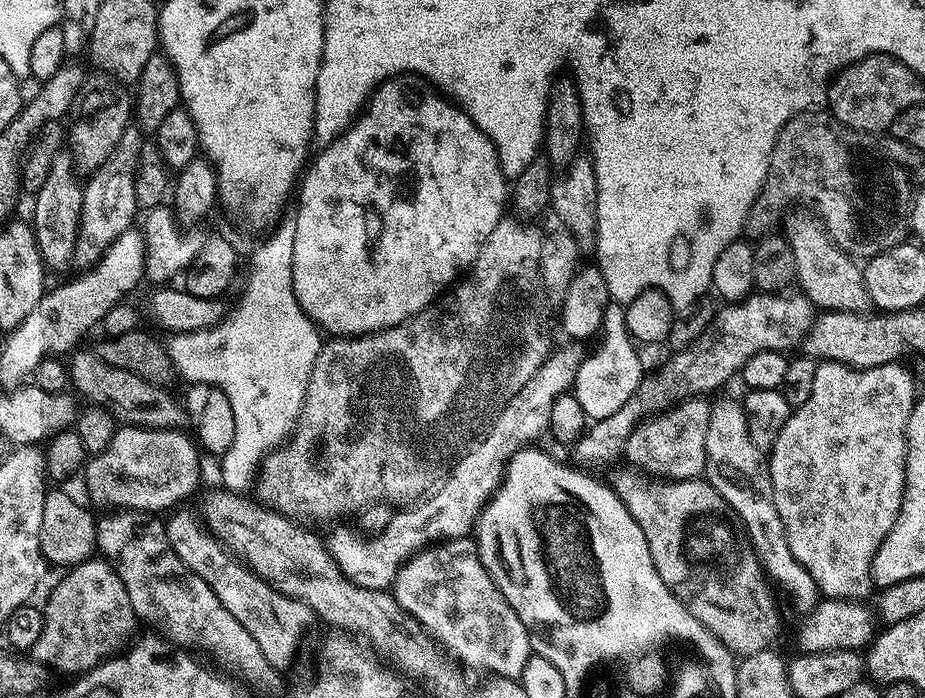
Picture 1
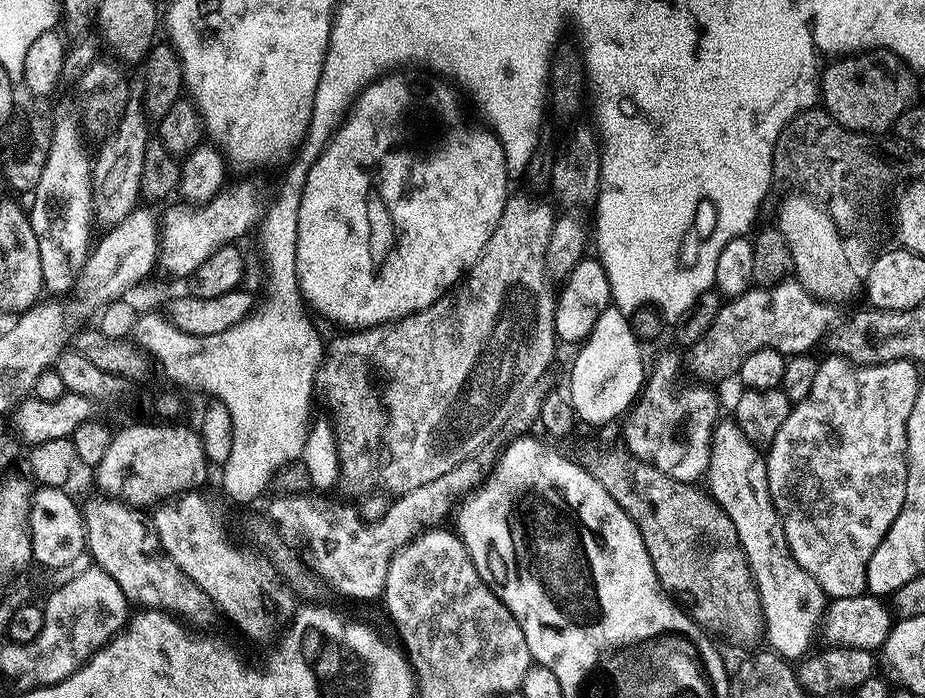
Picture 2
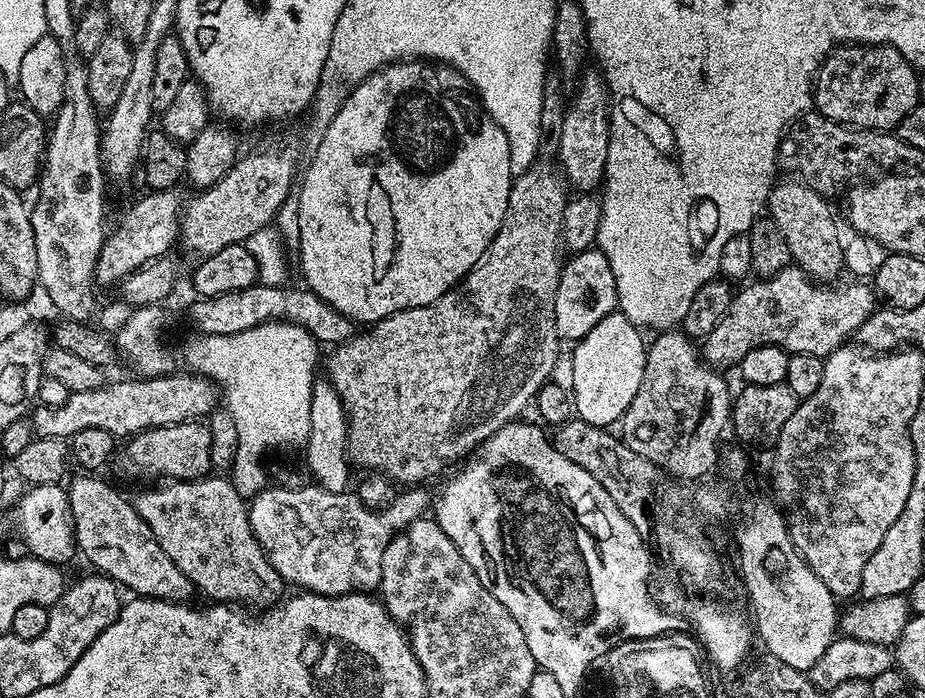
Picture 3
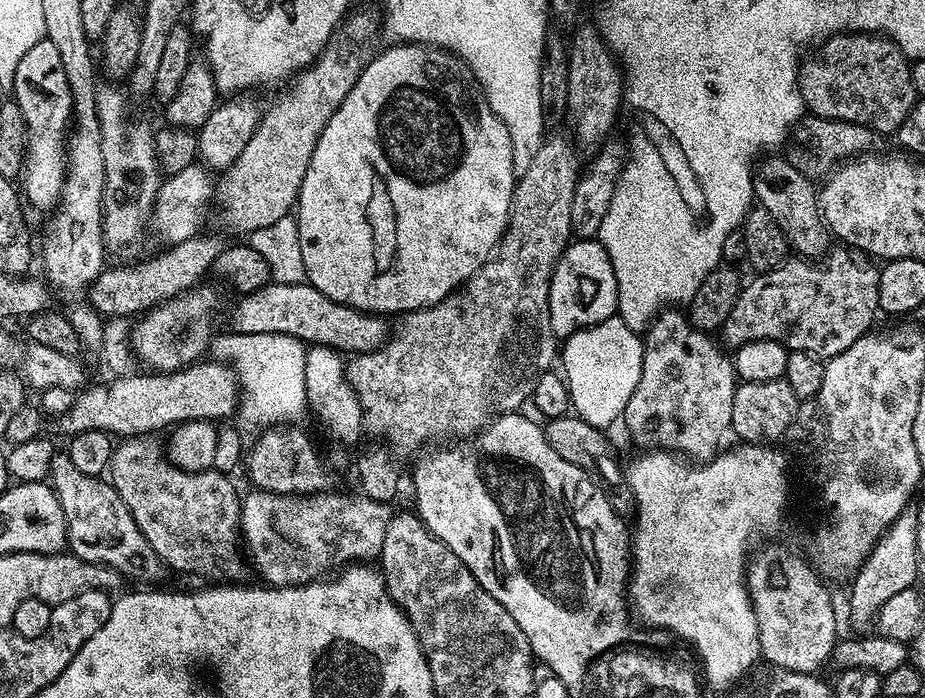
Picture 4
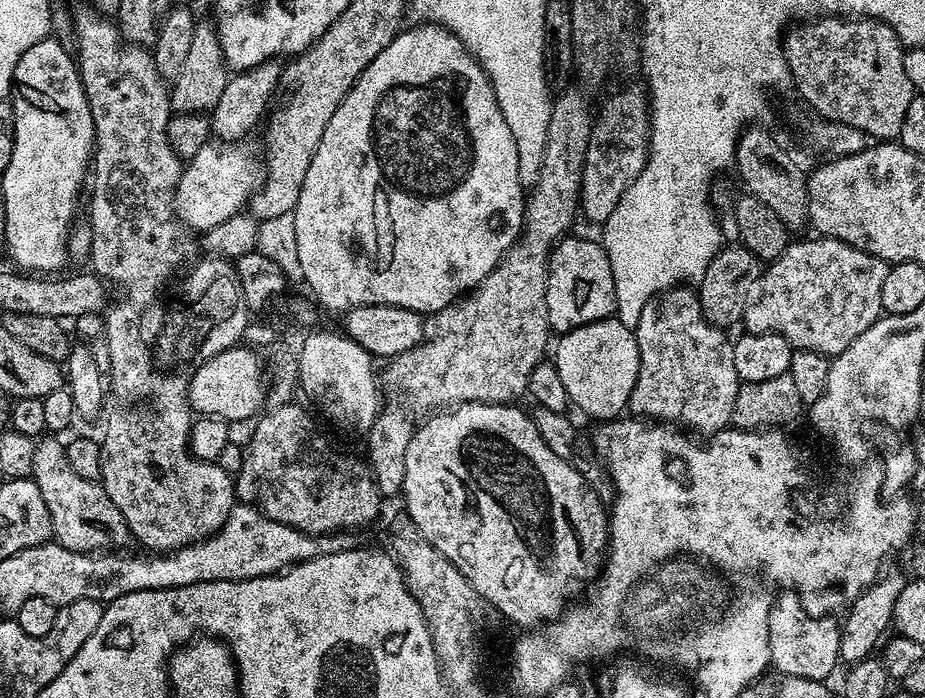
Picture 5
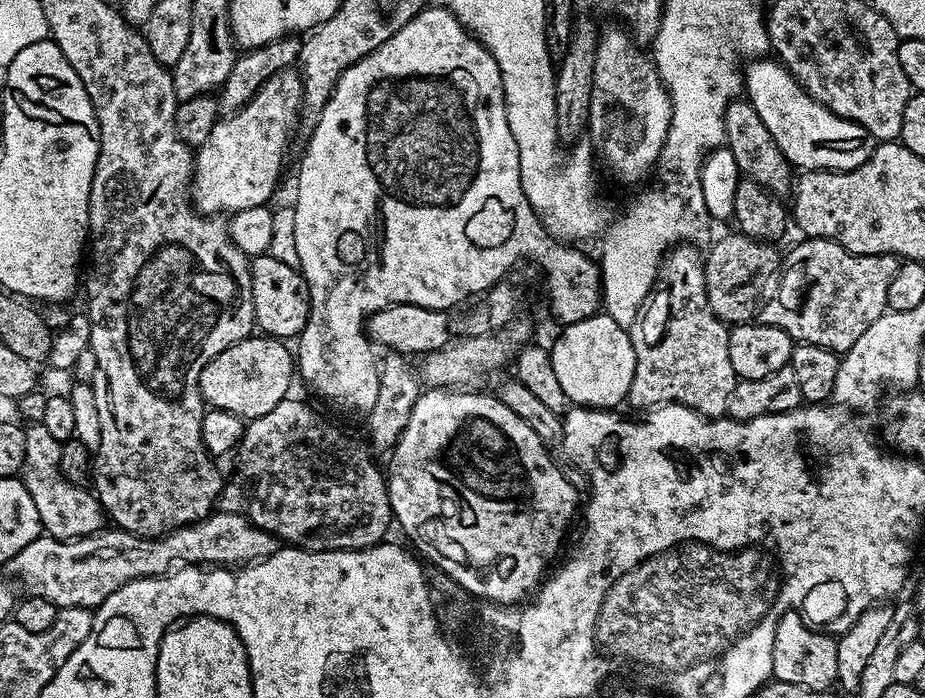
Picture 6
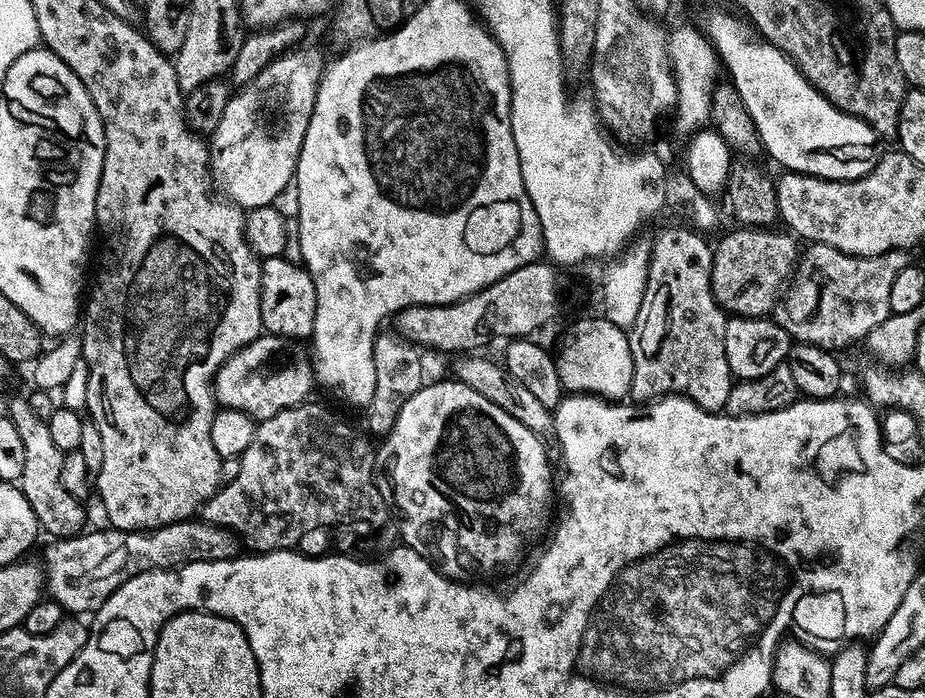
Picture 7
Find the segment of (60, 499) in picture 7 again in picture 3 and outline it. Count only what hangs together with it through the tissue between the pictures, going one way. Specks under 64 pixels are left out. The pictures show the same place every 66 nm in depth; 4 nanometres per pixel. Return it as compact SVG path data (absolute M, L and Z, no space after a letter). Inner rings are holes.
M80 474L80 477L66 488L72 519L76 521L76 546L79 555L84 555L96 567L93 569L97 573L107 576L109 580L115 580L117 585L125 589L128 587L137 597L149 596L155 600L173 602L191 601L192 592L194 593L192 580L186 578L186 574L182 574L182 570L174 566L170 554L166 554L166 550L158 546L158 538L154 538L150 526L146 526L144 519L136 513L133 501L129 497L127 500L122 493L115 492L106 481L99 480L100 478L96 474Z

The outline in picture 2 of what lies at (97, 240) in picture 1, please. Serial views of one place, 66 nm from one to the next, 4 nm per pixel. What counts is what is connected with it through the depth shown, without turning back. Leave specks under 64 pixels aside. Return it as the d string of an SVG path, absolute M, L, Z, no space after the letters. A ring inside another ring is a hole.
M136 94L129 95L128 105L124 108L124 113L120 115L120 121L116 124L116 129L107 139L103 141L104 146L100 153L94 156L92 164L92 214L97 225L104 224L105 229L115 227L138 207L140 200L140 179L142 178L142 158L146 155L146 146L150 139L148 133L150 121L145 113L141 97Z

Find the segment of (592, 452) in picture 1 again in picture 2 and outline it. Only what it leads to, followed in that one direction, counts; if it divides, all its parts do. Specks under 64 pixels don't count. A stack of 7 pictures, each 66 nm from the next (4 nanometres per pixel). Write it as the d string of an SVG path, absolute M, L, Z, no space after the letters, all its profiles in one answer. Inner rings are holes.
M795 279L783 280L772 288L752 286L741 296L721 303L710 330L706 330L706 334L702 334L702 338L698 338L698 342L687 349L688 368L700 379L697 381L712 382L708 380L724 380L727 376L735 377L740 371L742 362L746 362L746 358L750 358L754 350L763 348L778 350L784 353L785 357L811 353L812 347L819 339L821 341L825 337L829 329L828 312L830 312L829 305L823 300L815 300L801 284L796 283Z

